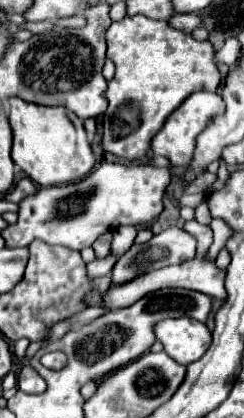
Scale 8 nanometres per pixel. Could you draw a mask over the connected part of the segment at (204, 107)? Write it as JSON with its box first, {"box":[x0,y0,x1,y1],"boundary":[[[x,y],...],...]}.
{"box":[151,91,225,169],"boundary":[[[199,91],[199,93],[189,95],[181,103],[181,107],[169,115],[169,119],[163,125],[163,129],[153,137],[153,141],[151,141],[151,153],[167,157],[173,167],[187,169],[191,165],[191,161],[193,161],[193,151],[195,151],[195,139],[197,139],[197,135],[209,125],[209,121],[213,117],[223,115],[223,113],[225,113],[225,101],[223,101],[223,97],[219,93]]]}

